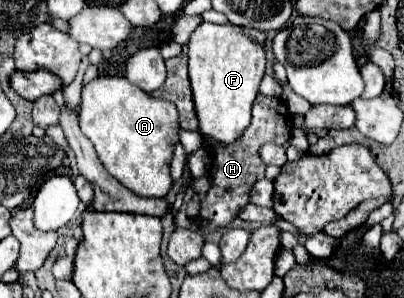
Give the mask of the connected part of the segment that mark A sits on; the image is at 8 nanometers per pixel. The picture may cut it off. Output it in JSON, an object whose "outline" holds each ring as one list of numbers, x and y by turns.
{"outline":[[96,76,82,86,80,128,92,140,108,174,138,196,164,198,172,188,170,160,180,142,176,104,140,90,126,76]]}

